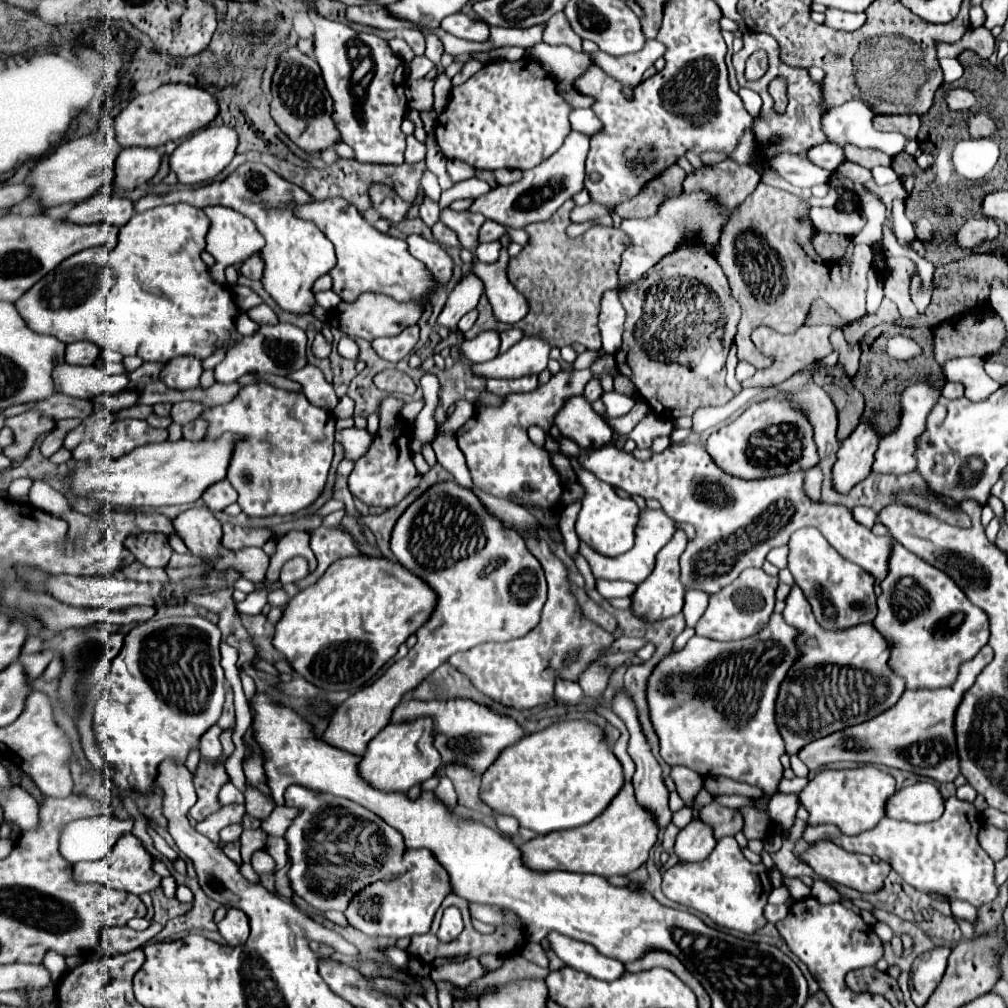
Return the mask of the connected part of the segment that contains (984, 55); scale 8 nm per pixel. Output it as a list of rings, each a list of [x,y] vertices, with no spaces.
[[[977,27],[977,29],[969,29],[963,37],[967,49],[975,51],[981,59],[989,59],[991,53],[995,51],[995,37],[991,35],[989,29],[985,27]]]

